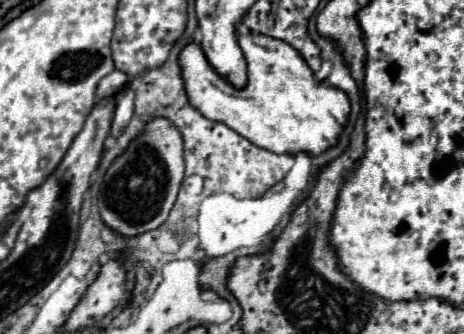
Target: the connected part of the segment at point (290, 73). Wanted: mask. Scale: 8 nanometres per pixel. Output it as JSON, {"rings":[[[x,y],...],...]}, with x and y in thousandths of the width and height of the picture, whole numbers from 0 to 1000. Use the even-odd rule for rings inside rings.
{"rings":[[[511,96],[511,120],[532,180],[537,228],[524,263],[506,263],[485,228],[463,216],[425,126],[394,138],[386,156],[386,198],[407,311],[442,353],[481,365],[550,437],[593,461],[662,455],[679,467],[718,437],[748,365],[748,281],[700,246],[679,246],[675,216],[644,156],[610,120],[554,96],[541,96],[541,114]]]}

